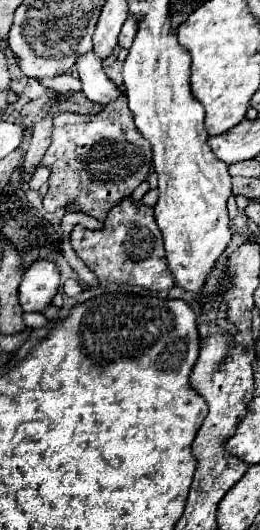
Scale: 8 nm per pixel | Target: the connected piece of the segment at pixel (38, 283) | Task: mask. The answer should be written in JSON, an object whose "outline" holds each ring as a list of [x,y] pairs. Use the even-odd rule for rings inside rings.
{"outline":[[[45,259],[33,261],[33,265],[23,273],[19,285],[19,303],[23,311],[41,311],[59,291],[59,269],[55,263]]]}

